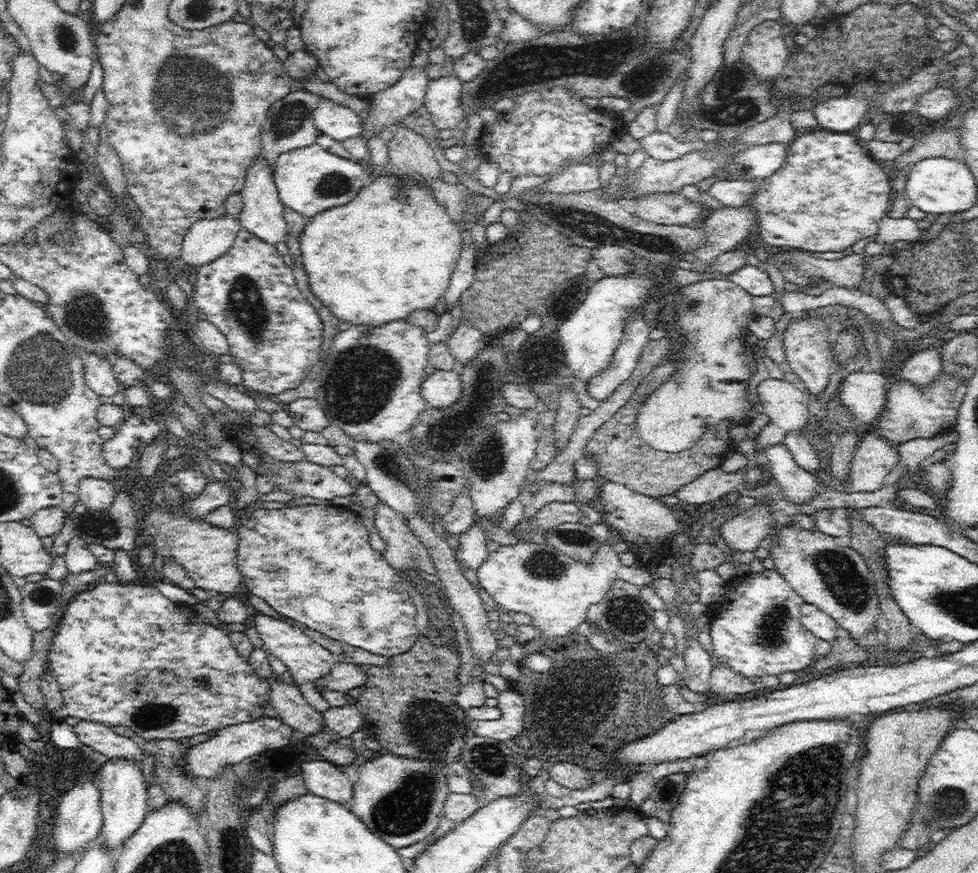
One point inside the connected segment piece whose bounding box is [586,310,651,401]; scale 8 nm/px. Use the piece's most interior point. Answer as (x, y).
(635, 337)

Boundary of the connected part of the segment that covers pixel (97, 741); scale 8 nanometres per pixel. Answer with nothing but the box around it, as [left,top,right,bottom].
[72,720,145,764]

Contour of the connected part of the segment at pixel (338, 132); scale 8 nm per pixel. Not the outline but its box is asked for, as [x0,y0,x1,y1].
[313,98,363,142]

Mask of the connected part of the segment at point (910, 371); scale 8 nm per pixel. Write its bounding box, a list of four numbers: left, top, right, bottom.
[898,349,942,387]

